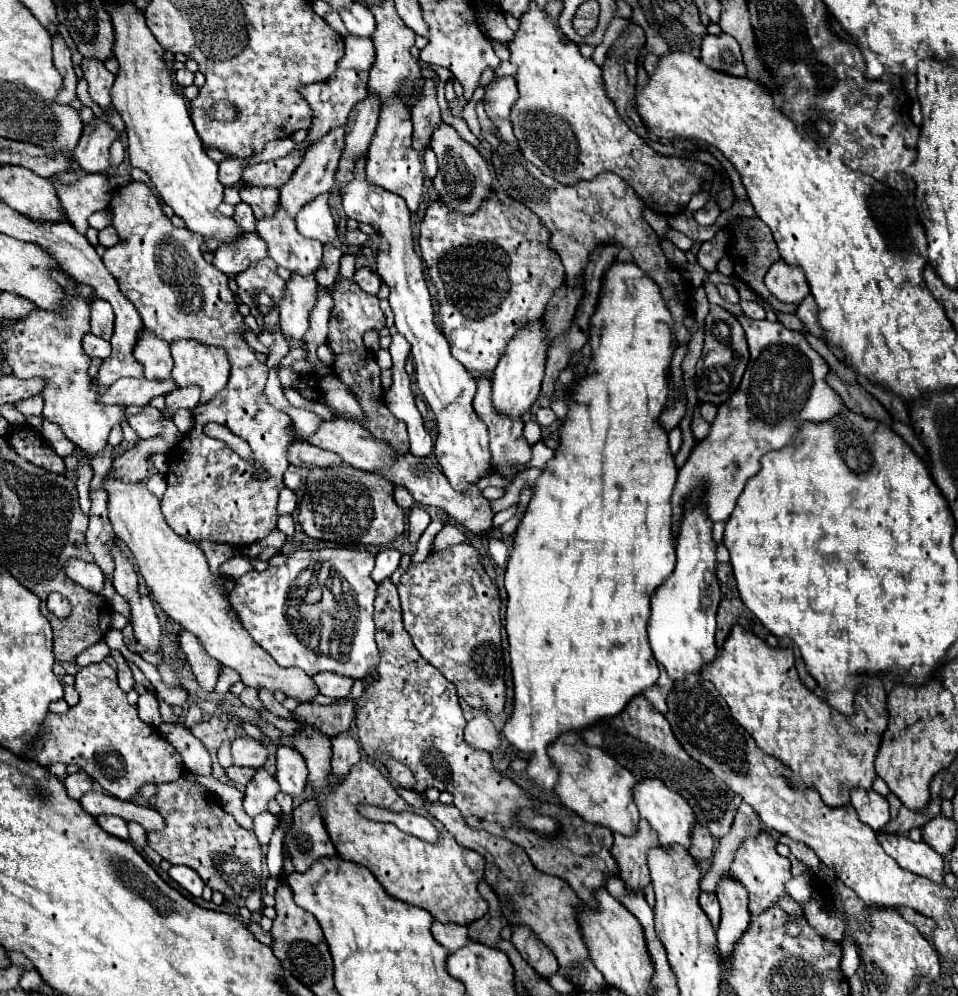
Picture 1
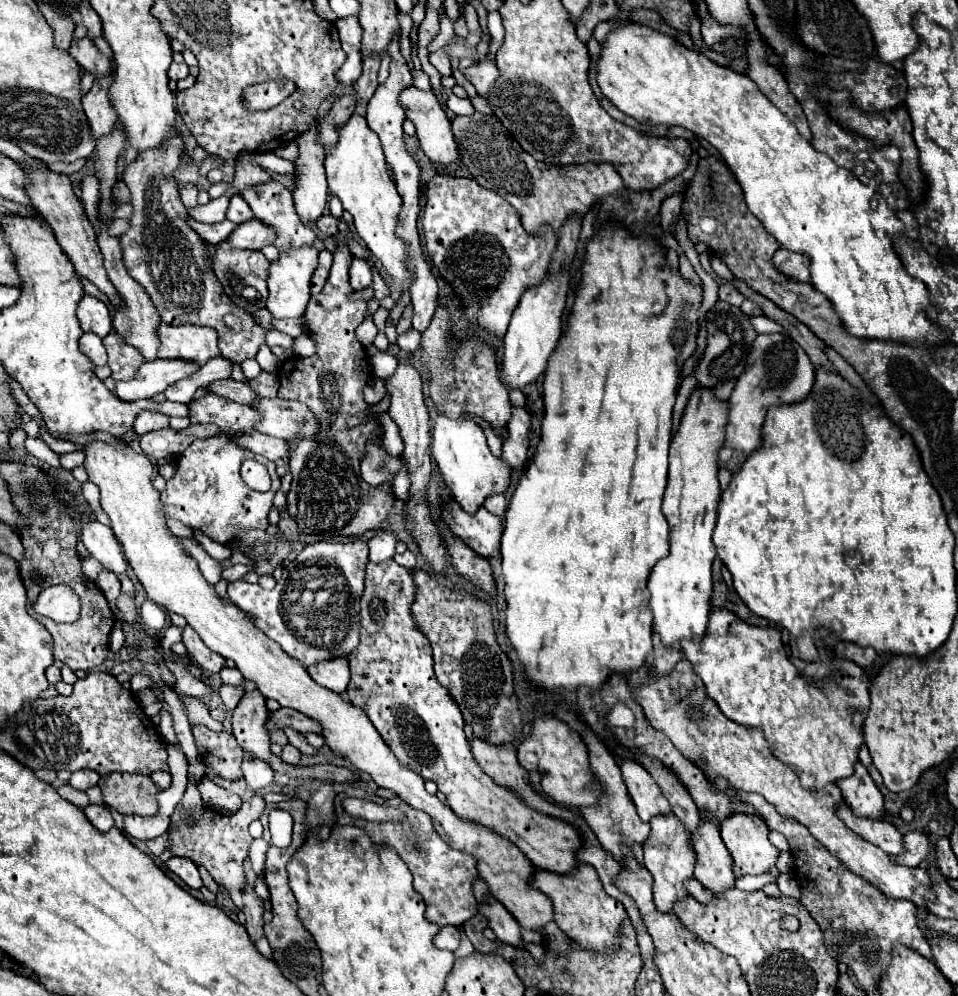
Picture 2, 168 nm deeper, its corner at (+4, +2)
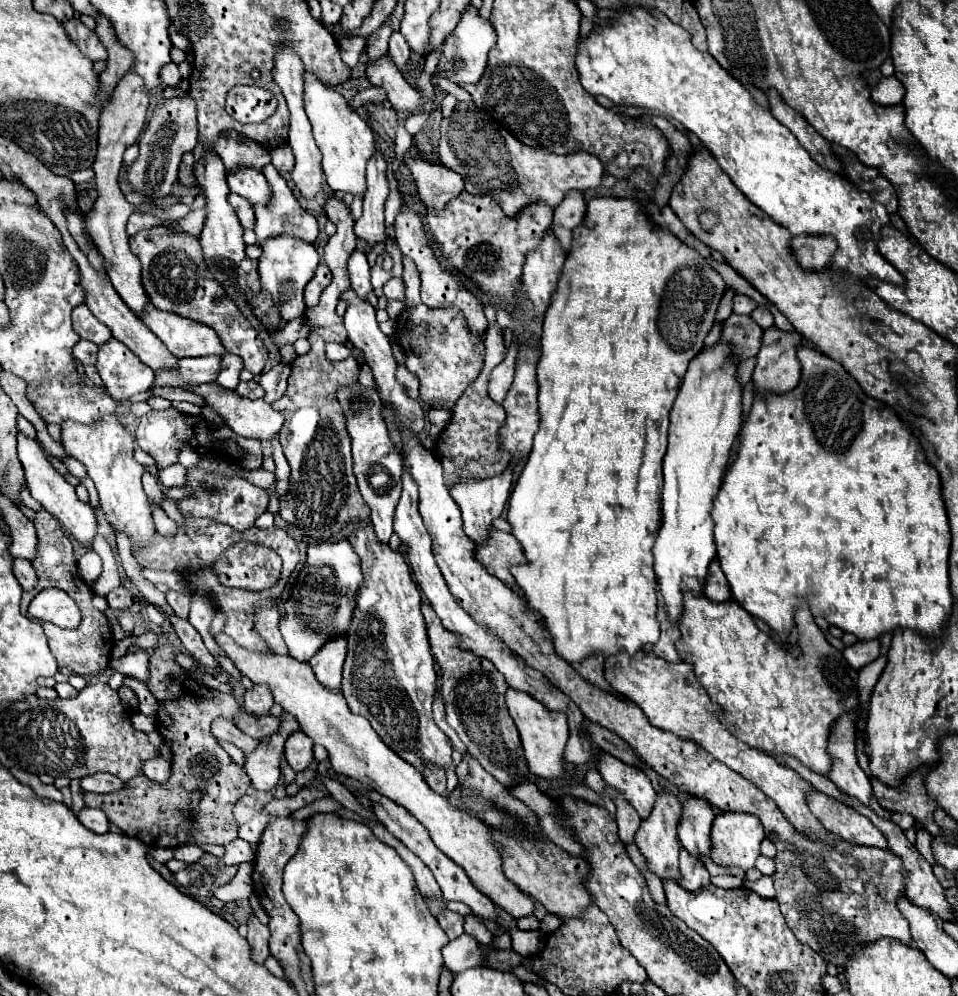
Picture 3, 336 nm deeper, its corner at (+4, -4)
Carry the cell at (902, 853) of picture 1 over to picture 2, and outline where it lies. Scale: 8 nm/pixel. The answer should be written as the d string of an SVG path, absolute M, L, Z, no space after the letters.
M843 802L837 804L837 816L845 822L847 828L851 828L855 834L859 834L863 840L879 846L883 852L897 856L903 852L903 836L899 830L887 822L887 820L863 820L861 816L855 816L851 808L847 808Z

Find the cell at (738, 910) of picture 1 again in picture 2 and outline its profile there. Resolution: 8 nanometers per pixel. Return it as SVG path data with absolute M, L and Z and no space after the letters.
M711 820L699 824L699 832L691 834L691 848L695 848L695 878L713 894L731 888L735 874L731 870L733 860L719 836L719 826Z

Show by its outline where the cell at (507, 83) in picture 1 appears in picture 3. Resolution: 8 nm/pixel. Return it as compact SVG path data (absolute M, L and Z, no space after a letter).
M467 8L467 14L463 14L463 22L457 24L457 28L453 30L453 34L449 36L449 40L443 48L443 56L439 60L437 72L457 84L461 84L461 82L477 84L487 68L487 54L493 46L495 46L495 30L493 30L491 22L483 20L479 16L479 12Z

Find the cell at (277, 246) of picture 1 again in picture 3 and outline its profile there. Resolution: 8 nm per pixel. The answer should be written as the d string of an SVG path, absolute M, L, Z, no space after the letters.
M241 168L227 174L229 190L247 198L253 206L267 206L273 200L273 190L265 176L251 168Z

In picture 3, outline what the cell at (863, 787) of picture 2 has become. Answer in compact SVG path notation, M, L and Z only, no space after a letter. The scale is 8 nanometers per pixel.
M845 714L835 724L835 732L831 732L829 754L833 758L829 780L849 798L857 798L861 804L869 806L873 798L873 788L869 776L861 770L855 758L855 714Z

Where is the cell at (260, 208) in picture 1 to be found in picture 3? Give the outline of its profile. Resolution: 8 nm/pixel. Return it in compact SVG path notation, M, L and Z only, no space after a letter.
M223 134L219 144L213 148L227 170L237 170L237 168L253 168L253 170L263 170L271 162L269 150L263 150L257 146L253 140L247 140L241 134Z

